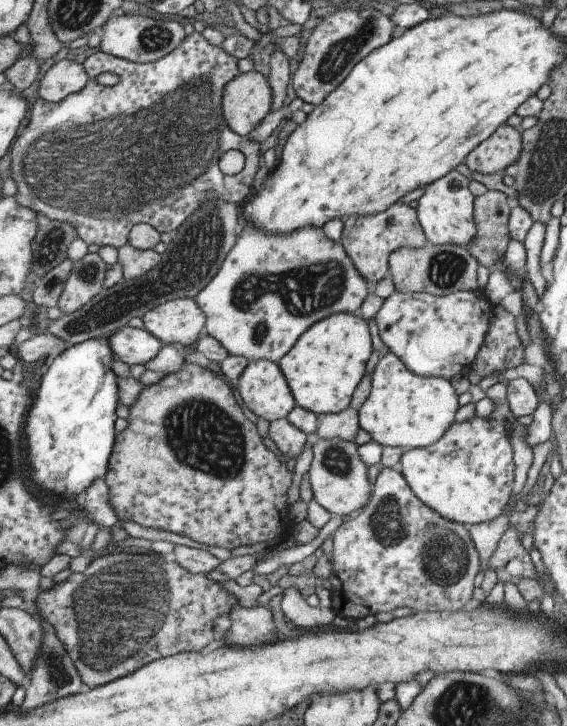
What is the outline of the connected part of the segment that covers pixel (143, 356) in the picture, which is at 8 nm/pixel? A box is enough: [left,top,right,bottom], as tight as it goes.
[106,325,163,365]

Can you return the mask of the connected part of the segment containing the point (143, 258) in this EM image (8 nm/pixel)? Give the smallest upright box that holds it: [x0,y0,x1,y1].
[116,243,161,280]

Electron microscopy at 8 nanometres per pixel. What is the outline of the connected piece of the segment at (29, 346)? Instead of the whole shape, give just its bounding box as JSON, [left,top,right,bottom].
[12,334,69,363]

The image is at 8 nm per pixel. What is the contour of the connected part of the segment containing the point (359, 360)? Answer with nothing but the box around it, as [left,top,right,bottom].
[276,312,371,415]

